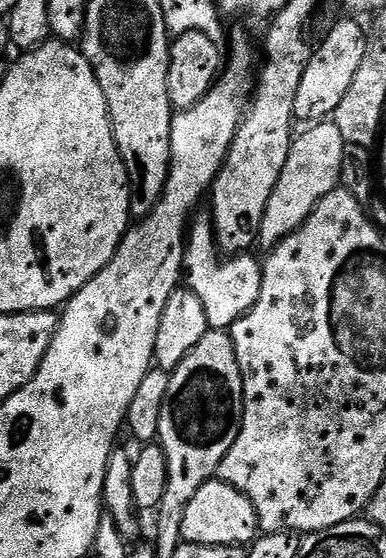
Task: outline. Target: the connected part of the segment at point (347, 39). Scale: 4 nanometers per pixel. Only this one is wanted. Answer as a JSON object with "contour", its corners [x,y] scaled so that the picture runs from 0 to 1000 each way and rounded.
{"contour":[[[899,32],[909,34],[883,34],[855,52],[832,81],[824,79],[808,93],[806,106],[785,127],[769,174],[762,176],[762,203],[772,219],[834,219],[855,211],[894,177],[927,124],[935,124],[956,63],[927,32]]]}

